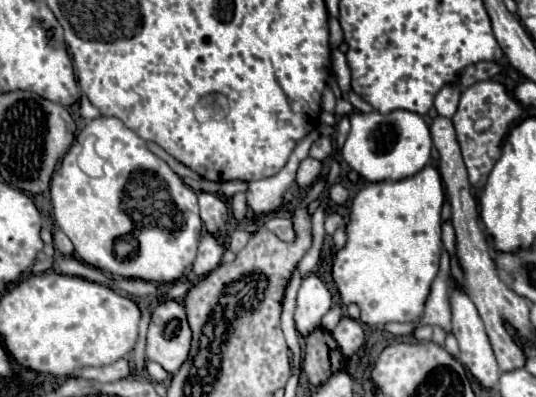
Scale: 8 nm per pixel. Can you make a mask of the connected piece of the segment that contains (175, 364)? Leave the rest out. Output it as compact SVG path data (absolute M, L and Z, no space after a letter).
M176 299L160 301L150 317L146 359L160 363L174 375L188 357L192 331L186 319L186 309Z

